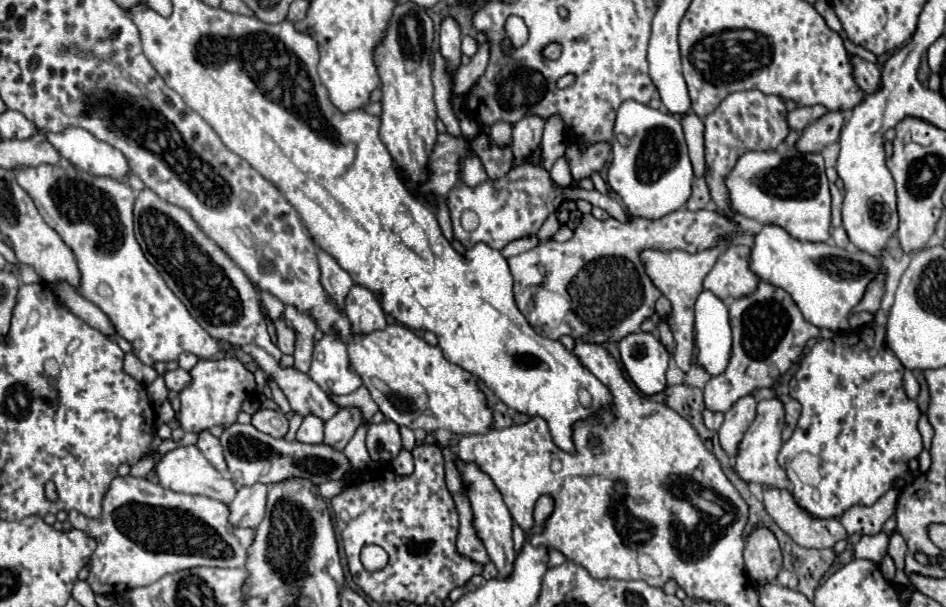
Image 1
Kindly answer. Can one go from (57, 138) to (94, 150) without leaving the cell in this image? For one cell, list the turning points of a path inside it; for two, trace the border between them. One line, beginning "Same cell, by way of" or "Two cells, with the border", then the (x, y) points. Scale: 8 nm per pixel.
Same cell, by way of (75, 142)

